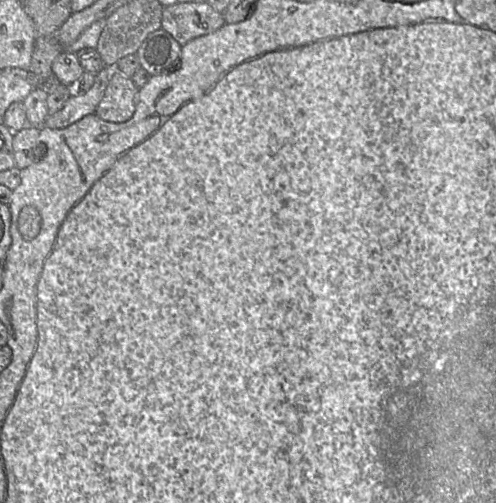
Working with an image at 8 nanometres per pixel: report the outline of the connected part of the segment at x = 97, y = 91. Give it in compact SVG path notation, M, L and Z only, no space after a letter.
M104 66L96 75L95 83L86 92L73 92L64 107L55 114L48 115L44 127L65 128L83 117L95 113L102 100L112 71L115 67Z

